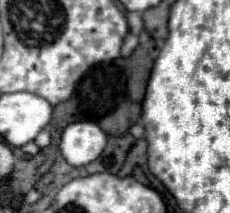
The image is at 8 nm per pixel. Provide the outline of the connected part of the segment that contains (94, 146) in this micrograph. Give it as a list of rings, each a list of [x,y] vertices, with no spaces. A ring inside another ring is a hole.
[[[73,122],[69,124],[59,142],[63,158],[71,166],[85,166],[99,158],[107,144],[107,134],[95,122]]]

